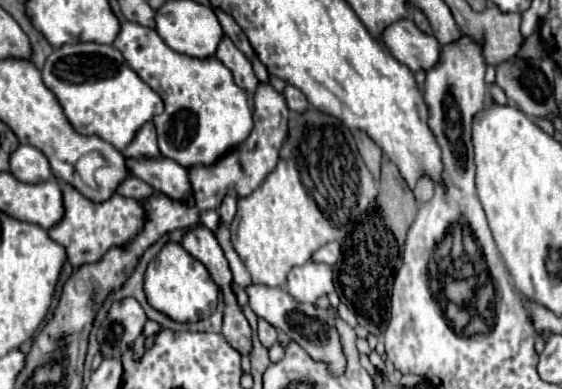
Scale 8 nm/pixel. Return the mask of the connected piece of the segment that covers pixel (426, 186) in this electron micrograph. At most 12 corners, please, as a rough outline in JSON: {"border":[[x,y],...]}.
{"border":[[429,175],[417,181],[417,203],[433,197],[433,181]]}

